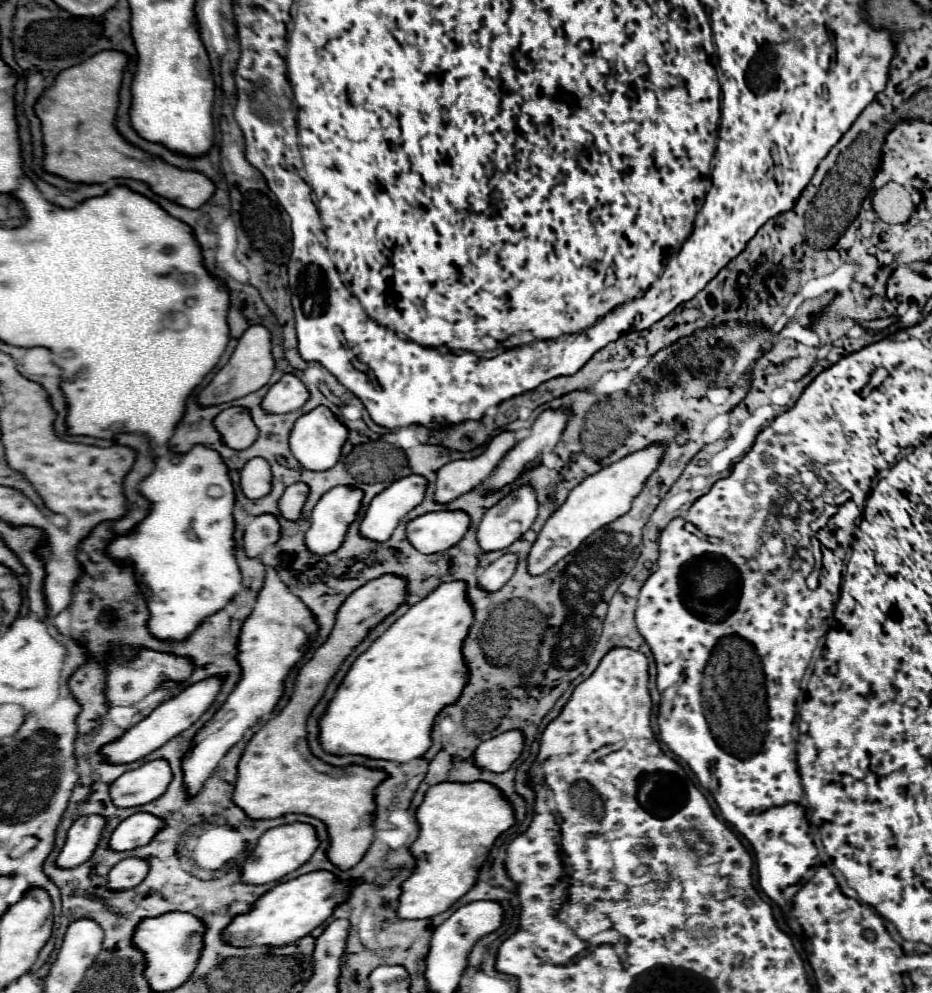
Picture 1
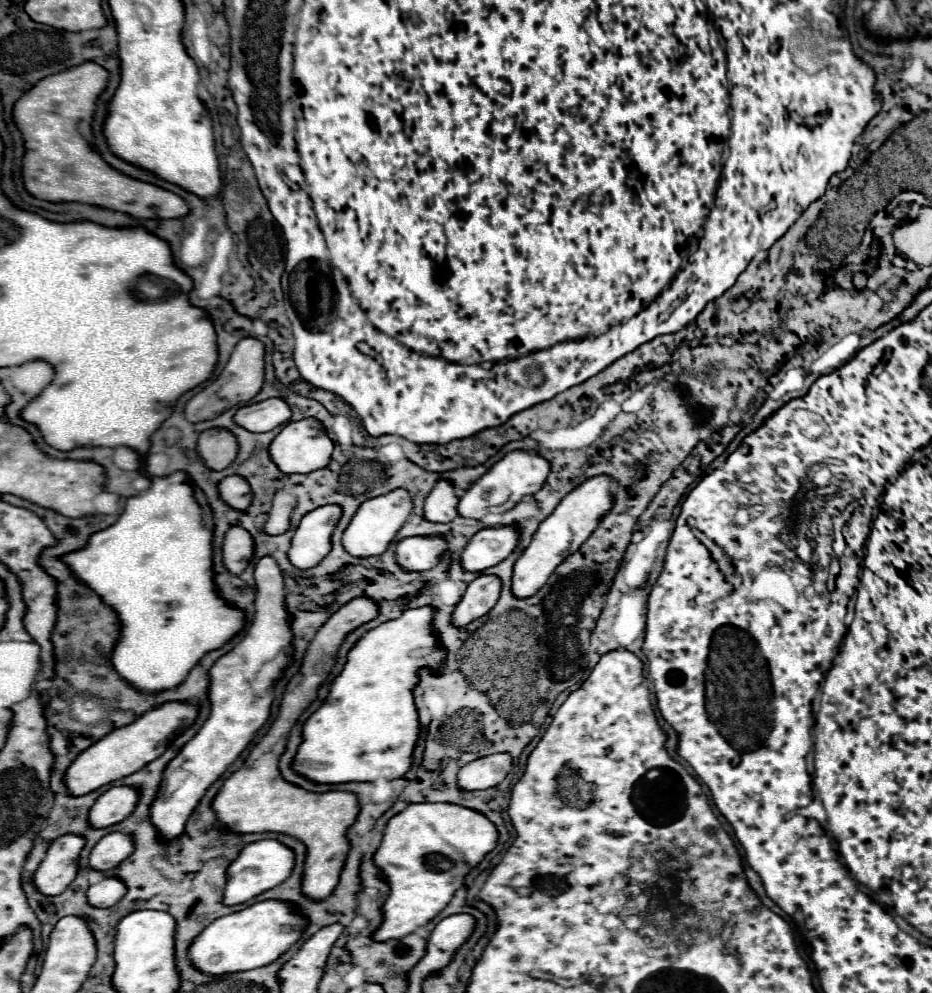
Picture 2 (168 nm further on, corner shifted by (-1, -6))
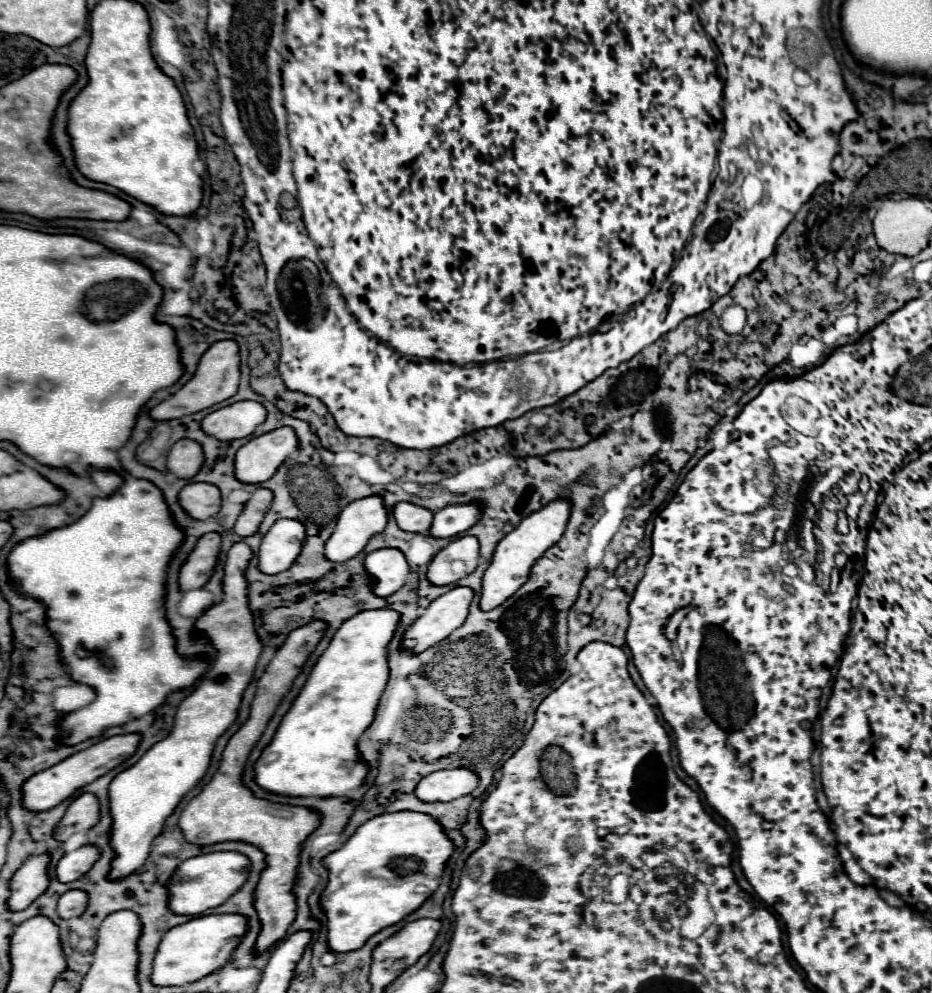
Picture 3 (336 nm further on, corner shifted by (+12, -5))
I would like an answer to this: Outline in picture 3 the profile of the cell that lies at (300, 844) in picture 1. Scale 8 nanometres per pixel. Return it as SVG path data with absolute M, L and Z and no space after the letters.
M236 851L208 853L182 861L166 883L168 889L168 909L176 915L202 915L204 911L222 905L230 895L234 895L246 881L250 861Z

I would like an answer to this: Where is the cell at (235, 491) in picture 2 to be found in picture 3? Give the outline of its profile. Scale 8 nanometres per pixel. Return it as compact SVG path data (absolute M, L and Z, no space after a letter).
M188 483L178 493L178 503L192 519L202 521L218 513L222 499L218 487L210 487L210 483Z

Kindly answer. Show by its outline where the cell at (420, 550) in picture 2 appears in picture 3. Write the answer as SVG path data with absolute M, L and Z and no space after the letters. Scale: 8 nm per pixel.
M378 549L378 551L372 551L366 555L364 559L364 569L370 577L374 577L372 581L372 593L378 595L378 597L390 597L394 591L398 591L406 579L408 579L408 573L410 573L410 567L404 559L404 555L400 551L394 551L394 549Z

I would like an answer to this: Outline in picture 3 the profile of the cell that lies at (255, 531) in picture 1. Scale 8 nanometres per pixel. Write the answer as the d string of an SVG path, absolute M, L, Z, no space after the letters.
M202 535L192 553L186 557L184 565L180 567L180 577L178 577L180 591L204 587L204 583L210 579L214 571L218 553L220 553L218 535Z

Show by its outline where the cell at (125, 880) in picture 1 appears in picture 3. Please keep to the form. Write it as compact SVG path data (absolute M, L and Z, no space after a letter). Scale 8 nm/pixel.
M66 891L64 895L60 895L58 907L56 907L56 911L62 919L78 917L84 909L86 909L86 893L84 891Z

